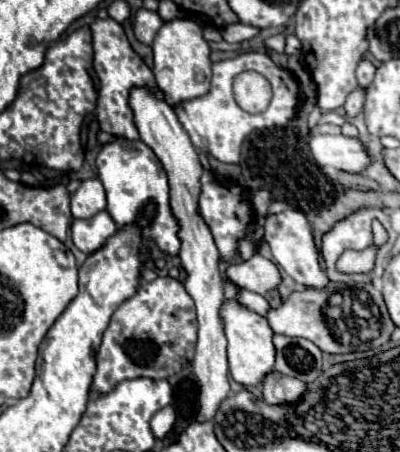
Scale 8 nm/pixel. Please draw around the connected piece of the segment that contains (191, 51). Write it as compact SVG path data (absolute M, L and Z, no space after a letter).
M174 19L164 23L158 31L154 43L154 77L158 89L164 93L164 101L172 107L186 103L190 99L202 97L210 91L212 79L212 61L210 47L202 37L202 25L194 19Z

